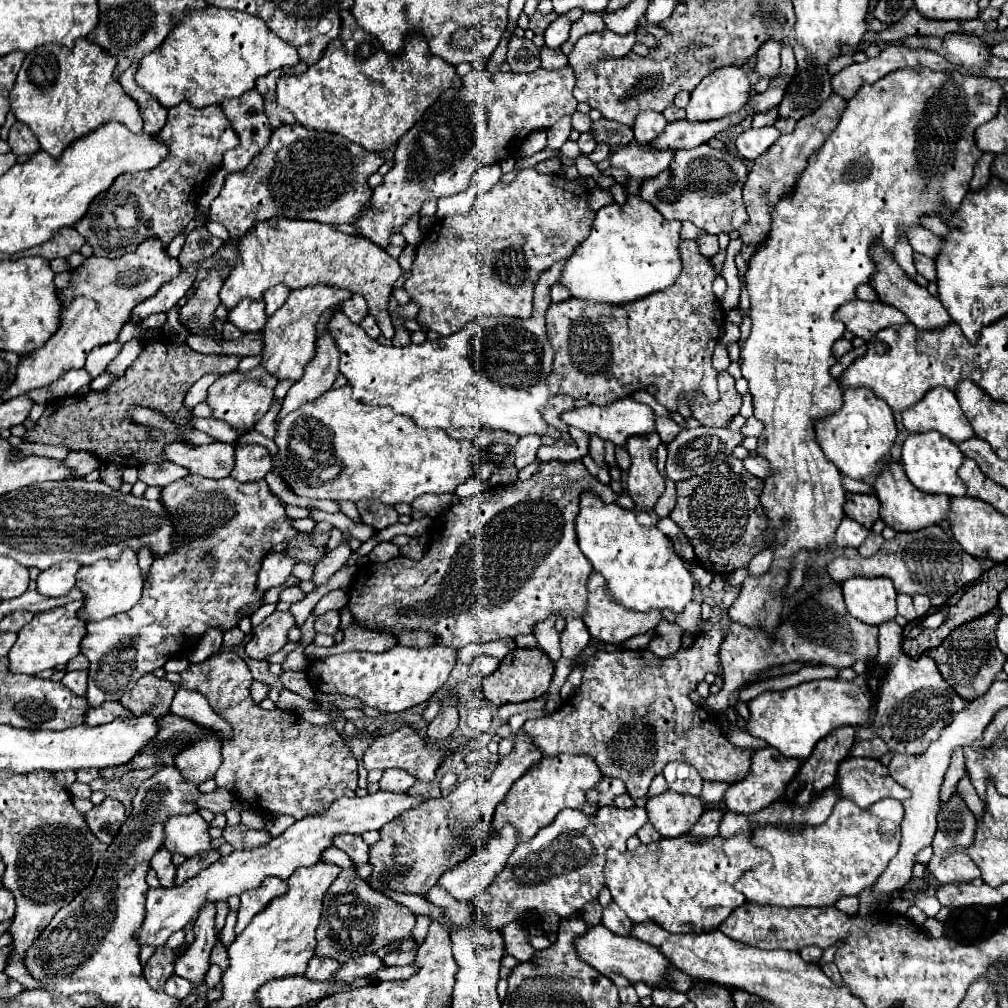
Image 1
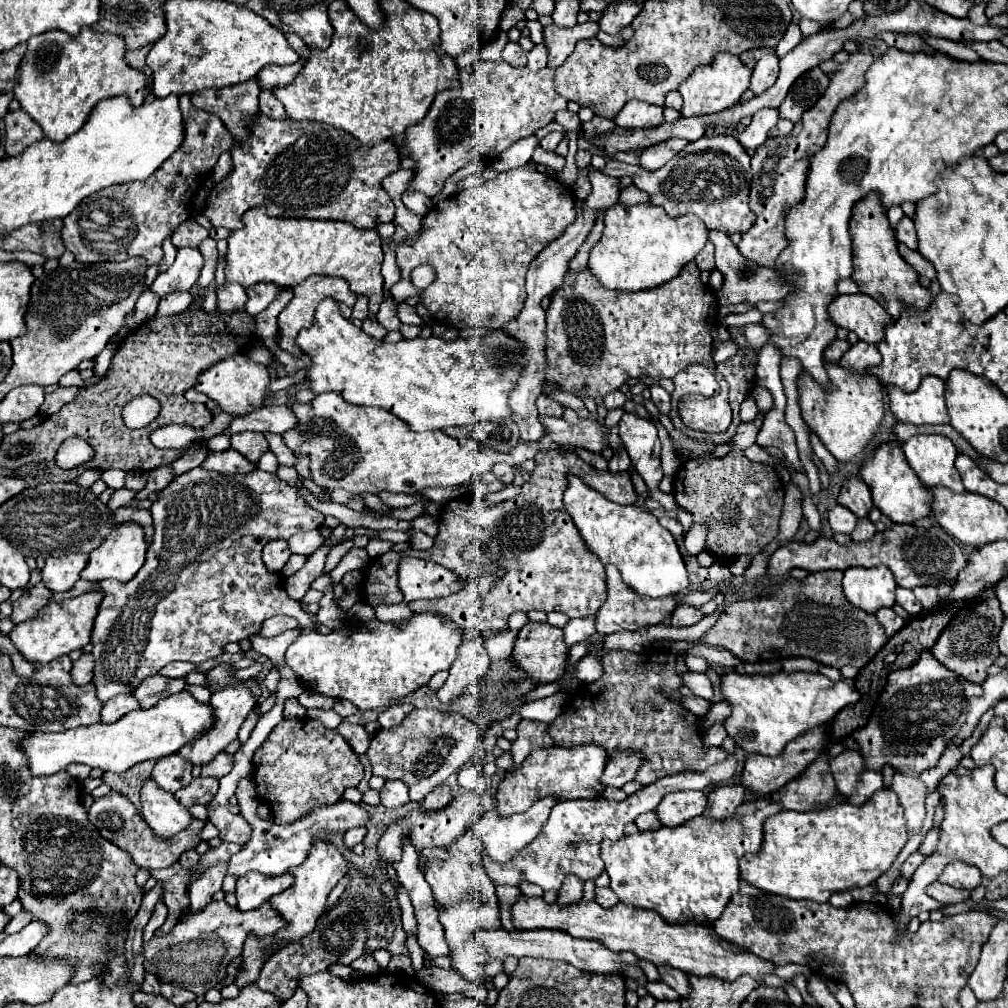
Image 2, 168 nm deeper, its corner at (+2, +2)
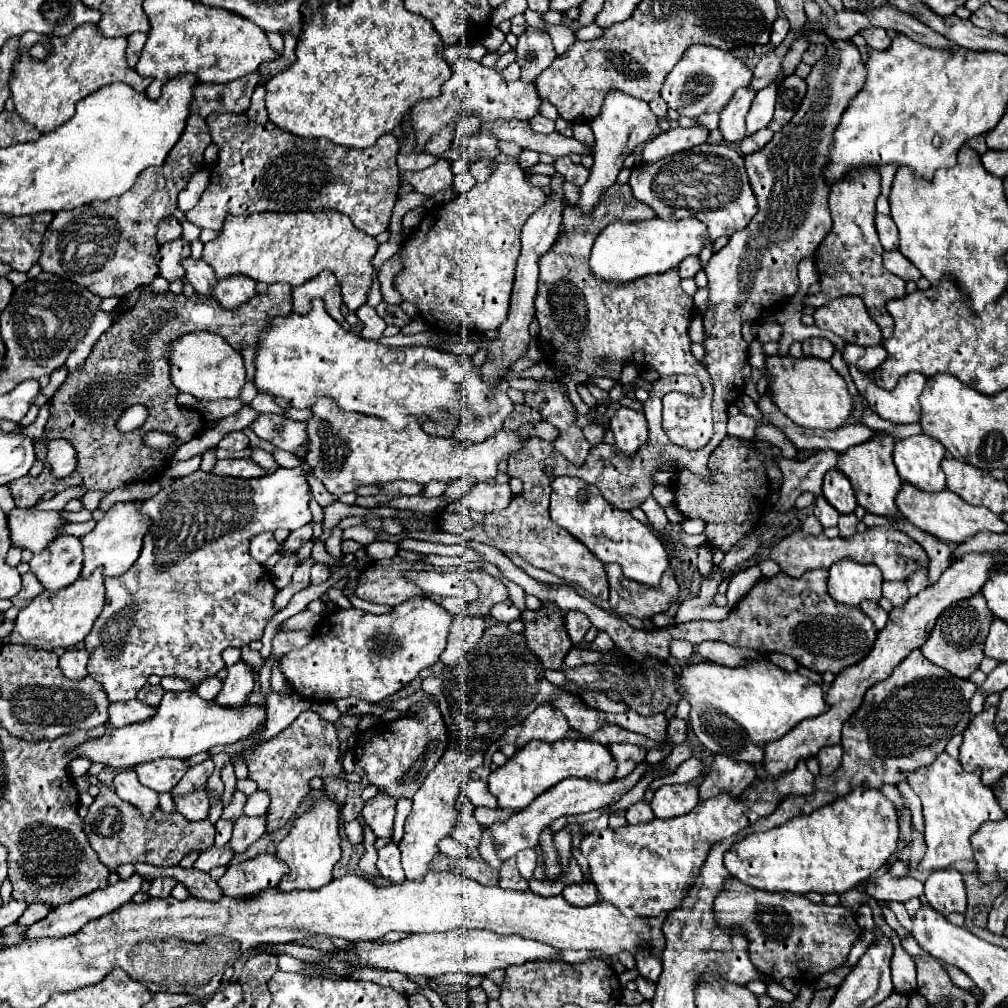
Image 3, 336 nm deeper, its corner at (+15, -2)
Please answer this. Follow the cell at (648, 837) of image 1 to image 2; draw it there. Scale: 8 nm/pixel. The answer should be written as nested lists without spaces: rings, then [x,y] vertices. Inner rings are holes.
[[[654,811],[640,815],[640,817],[636,819],[636,825],[638,825],[640,831],[656,831],[658,827],[662,827],[662,823],[660,823],[658,815],[654,815]]]

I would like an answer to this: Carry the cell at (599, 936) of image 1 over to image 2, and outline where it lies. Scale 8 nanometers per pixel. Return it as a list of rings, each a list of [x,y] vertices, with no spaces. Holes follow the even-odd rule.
[[[504,927],[498,929],[482,929],[478,931],[478,943],[482,943],[482,947],[486,949],[486,953],[492,959],[500,959],[504,961],[506,957],[540,957],[540,959],[560,959],[566,961],[574,967],[578,967],[580,971],[588,971],[588,973],[622,973],[622,965],[636,965],[638,957],[632,953],[614,953],[606,947],[602,947],[596,941],[588,941],[588,939],[576,939],[564,931],[556,931],[556,929],[532,929],[532,931],[508,931]]]

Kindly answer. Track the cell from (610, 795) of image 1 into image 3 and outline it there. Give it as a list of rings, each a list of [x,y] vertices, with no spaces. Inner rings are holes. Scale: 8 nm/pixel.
[[[629,743],[609,745],[609,751],[611,751],[611,755],[613,755],[615,763],[617,763],[613,781],[625,779],[645,759],[645,749],[643,747],[637,747],[637,745],[629,745]]]

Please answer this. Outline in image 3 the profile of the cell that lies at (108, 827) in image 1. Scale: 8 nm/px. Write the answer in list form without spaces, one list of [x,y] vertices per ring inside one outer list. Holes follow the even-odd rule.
[[[95,777],[91,779],[91,783],[99,787],[99,795],[89,805],[89,813],[83,819],[85,835],[89,837],[91,847],[97,851],[101,863],[109,871],[115,873],[125,863],[133,863],[133,865],[149,863],[149,865],[157,865],[157,867],[177,865],[187,853],[205,851],[213,845],[215,829],[209,823],[209,819],[191,823],[181,813],[169,815],[159,809],[157,819],[153,819],[153,823],[145,823],[141,819],[141,815],[137,815],[137,811],[133,811],[133,807],[129,807],[129,803],[121,801],[113,789],[103,785]]]

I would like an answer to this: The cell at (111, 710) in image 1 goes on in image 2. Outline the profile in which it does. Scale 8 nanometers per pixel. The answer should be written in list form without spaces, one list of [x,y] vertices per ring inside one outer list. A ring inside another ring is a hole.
[[[122,693],[122,695],[116,695],[114,699],[106,701],[104,703],[104,709],[102,709],[102,723],[114,723],[118,721],[122,715],[134,711],[134,709],[140,709],[140,703],[138,699],[134,699],[132,693]]]

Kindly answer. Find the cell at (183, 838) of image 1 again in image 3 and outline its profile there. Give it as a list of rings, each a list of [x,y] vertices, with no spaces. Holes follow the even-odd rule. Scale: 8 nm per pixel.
[[[133,769],[121,771],[115,777],[115,791],[117,795],[137,807],[145,819],[151,819],[159,807],[159,797],[155,791],[143,787]]]

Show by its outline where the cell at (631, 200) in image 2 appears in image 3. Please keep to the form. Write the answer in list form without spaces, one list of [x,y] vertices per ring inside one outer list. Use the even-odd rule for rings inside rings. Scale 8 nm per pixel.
[[[613,185],[609,191],[603,193],[601,203],[589,219],[577,219],[577,211],[573,211],[571,205],[563,209],[563,227],[573,227],[569,235],[561,235],[553,249],[539,259],[539,289],[537,289],[537,321],[541,325],[539,333],[539,345],[543,351],[543,357],[551,365],[567,365],[569,369],[577,369],[587,373],[589,377],[609,377],[609,379],[619,379],[623,367],[627,363],[637,363],[637,367],[653,367],[661,377],[673,375],[673,373],[691,373],[701,379],[705,385],[705,395],[699,399],[699,415],[695,417],[663,417],[663,429],[667,437],[685,449],[703,449],[711,437],[713,437],[713,381],[707,373],[707,369],[693,357],[689,345],[689,333],[687,327],[693,319],[695,305],[693,299],[681,289],[681,277],[679,269],[669,269],[661,275],[651,275],[645,279],[637,279],[633,283],[625,283],[625,287],[605,287],[605,283],[597,283],[593,275],[589,275],[589,253],[595,241],[595,235],[607,227],[613,221],[641,221],[641,219],[651,219],[653,209],[647,207],[645,203],[633,199],[631,187],[629,185]],[[603,357],[607,361],[597,363],[593,359]]]

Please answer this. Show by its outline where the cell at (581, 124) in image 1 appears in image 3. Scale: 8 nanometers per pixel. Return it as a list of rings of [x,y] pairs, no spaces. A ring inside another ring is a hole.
[[[535,115],[529,123],[531,123],[531,127],[533,127],[535,131],[539,131],[539,133],[553,133],[553,131],[555,131],[555,121],[551,121],[551,119],[543,117],[543,115]]]

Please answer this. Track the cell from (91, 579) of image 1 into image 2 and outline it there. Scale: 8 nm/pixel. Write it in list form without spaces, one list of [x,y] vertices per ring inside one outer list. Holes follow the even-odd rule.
[[[134,521],[120,523],[118,527],[114,527],[114,531],[108,535],[108,539],[104,539],[102,545],[90,553],[90,561],[88,561],[86,569],[80,573],[80,577],[86,581],[102,581],[108,577],[114,577],[118,581],[130,581],[138,573],[138,569],[144,565],[146,549],[148,549],[148,545],[146,545],[146,535],[144,535],[142,525],[138,525]]]

